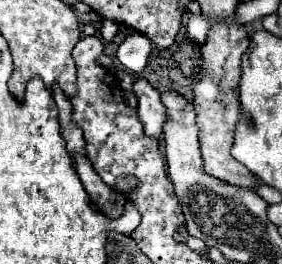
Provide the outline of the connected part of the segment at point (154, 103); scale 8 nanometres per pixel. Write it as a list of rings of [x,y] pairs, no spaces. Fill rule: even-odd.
[[[136,78],[132,92],[138,98],[138,116],[144,124],[144,132],[152,138],[162,138],[162,124],[166,120],[166,108],[160,100],[158,90],[154,90],[144,78]]]

